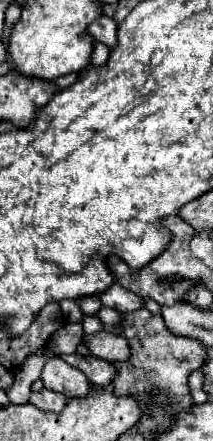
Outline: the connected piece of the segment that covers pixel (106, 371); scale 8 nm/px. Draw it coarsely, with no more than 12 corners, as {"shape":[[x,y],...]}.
{"shape":[[60,355],[96,387],[110,387],[114,365],[100,357]]}

